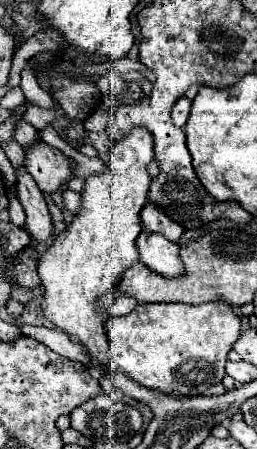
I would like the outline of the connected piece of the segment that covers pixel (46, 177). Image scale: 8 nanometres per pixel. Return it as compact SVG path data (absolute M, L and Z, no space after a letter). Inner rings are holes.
M46 143L32 145L26 151L26 169L42 193L54 193L74 177L74 161Z

